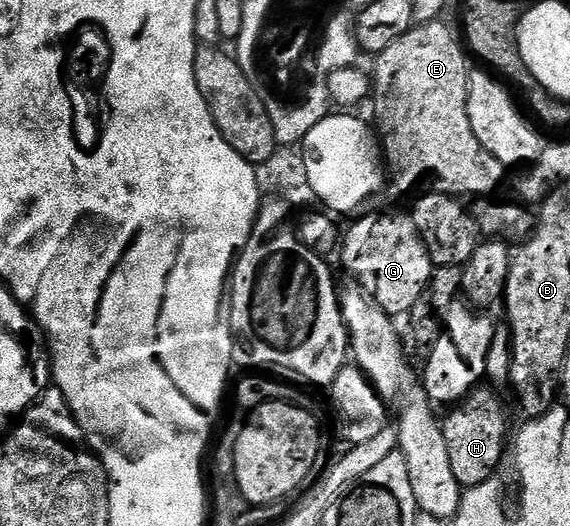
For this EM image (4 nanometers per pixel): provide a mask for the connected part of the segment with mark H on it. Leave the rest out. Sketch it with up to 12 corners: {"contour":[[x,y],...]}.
{"contour":[[474,389],[443,419],[463,489],[498,473],[505,407]]}

